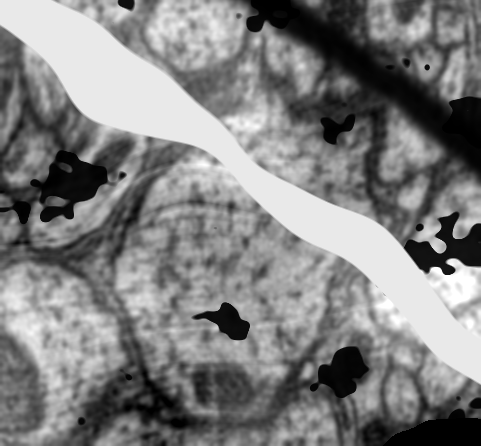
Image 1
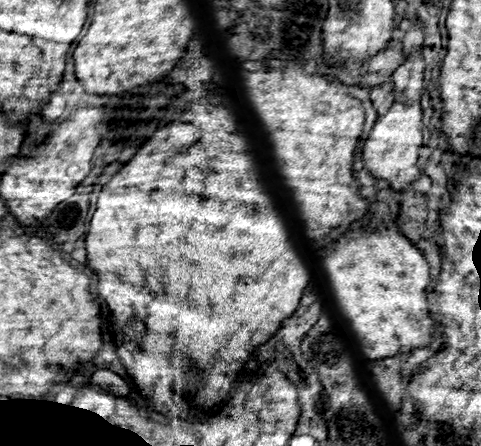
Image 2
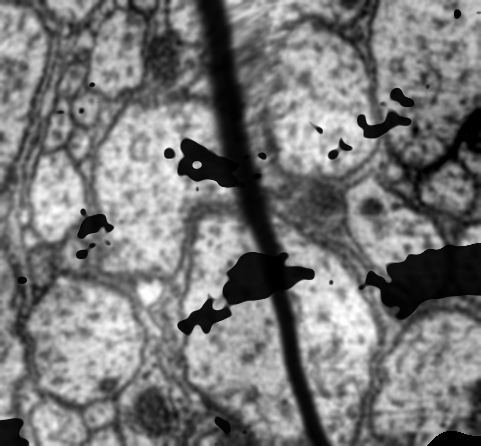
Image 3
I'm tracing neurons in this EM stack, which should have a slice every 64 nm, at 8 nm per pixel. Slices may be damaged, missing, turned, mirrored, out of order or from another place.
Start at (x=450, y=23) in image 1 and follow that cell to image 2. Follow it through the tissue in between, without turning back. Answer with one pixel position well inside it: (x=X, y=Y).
(x=411, y=38)

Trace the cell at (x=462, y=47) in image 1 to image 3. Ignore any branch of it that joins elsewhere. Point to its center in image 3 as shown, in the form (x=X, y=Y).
(x=61, y=127)

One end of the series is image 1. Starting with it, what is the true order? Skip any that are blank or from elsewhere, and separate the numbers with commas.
1, 3, 2

